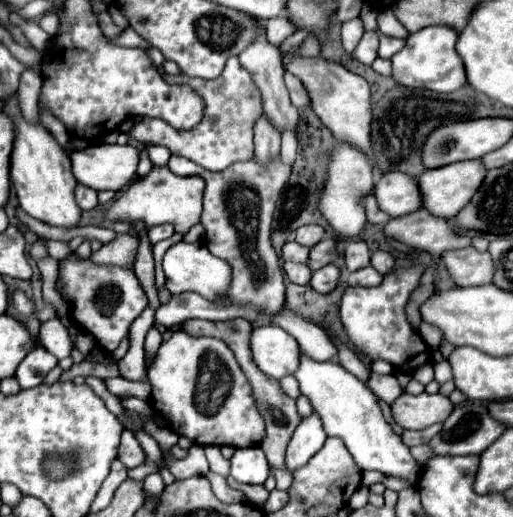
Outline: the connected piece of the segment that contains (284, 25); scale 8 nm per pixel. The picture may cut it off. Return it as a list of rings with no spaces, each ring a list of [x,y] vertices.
[[[277,16],[277,18],[269,20],[269,22],[265,24],[265,28],[267,28],[267,40],[269,40],[269,44],[273,44],[273,46],[279,46],[287,36],[291,36],[291,34],[295,32],[293,24],[291,24],[289,20],[285,20],[283,16]]]

